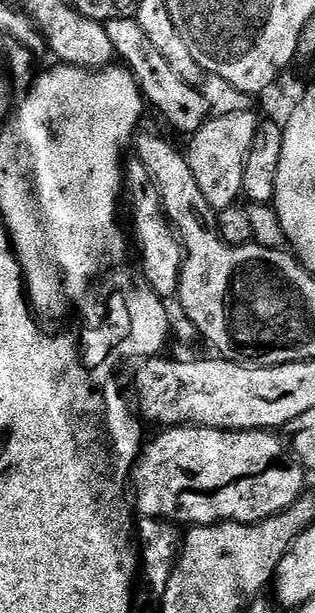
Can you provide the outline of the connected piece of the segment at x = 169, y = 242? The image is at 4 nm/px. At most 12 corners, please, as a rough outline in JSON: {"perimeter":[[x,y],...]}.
{"perimeter":[[138,158],[126,163],[144,281],[179,288],[185,251],[160,188]]}

